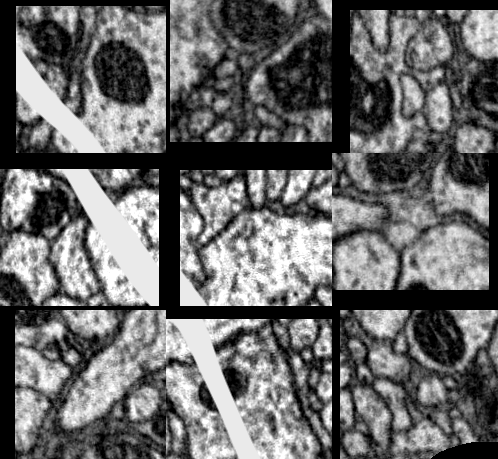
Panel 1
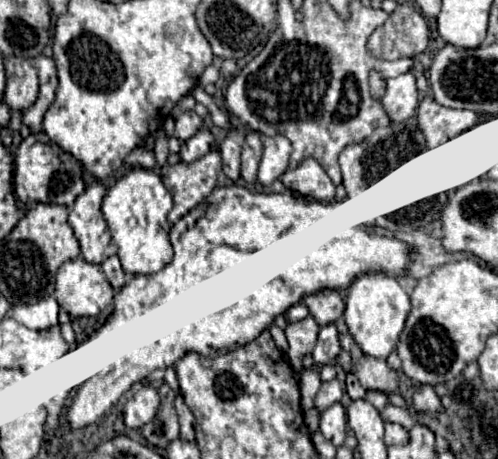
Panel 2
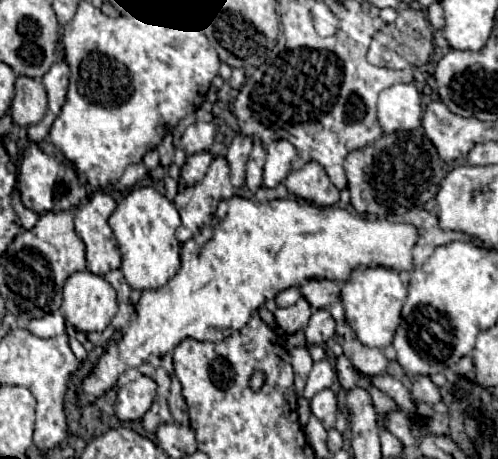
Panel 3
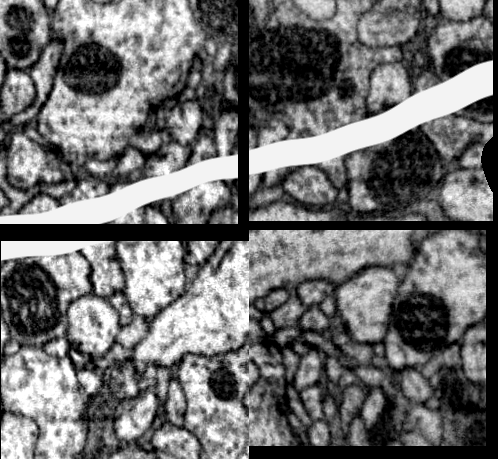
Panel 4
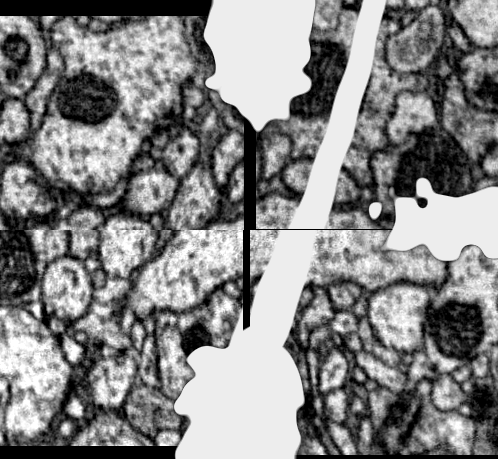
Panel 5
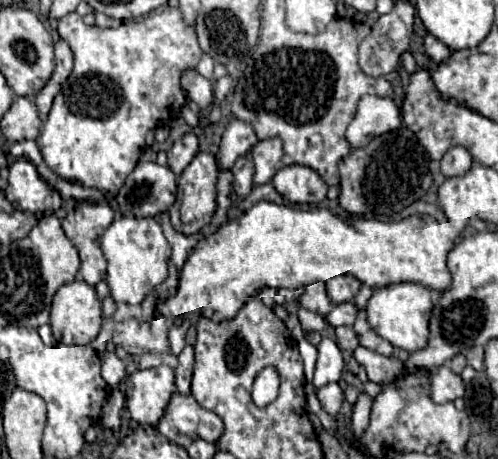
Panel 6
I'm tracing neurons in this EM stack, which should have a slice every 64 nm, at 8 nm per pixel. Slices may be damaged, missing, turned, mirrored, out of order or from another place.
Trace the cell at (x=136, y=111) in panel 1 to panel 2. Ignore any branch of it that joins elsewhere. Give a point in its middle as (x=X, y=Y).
(x=121, y=67)

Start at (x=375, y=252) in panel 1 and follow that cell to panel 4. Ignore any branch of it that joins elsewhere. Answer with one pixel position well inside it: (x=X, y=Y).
(x=365, y=300)

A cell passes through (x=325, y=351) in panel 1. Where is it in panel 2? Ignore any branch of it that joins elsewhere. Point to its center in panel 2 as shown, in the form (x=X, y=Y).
(x=328, y=348)

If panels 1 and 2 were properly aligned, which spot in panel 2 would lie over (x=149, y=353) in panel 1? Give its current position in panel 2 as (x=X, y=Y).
(x=151, y=355)

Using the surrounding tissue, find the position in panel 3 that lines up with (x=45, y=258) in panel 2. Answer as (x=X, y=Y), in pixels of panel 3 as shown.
(x=50, y=268)

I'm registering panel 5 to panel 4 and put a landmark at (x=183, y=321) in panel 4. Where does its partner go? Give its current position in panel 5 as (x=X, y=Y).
(x=154, y=280)

